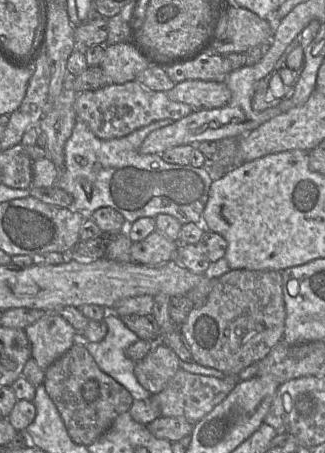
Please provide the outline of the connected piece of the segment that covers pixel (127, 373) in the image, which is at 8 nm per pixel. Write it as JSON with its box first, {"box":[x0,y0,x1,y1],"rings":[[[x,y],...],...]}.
{"box":[84,312,152,400],"rings":[[[108,312],[103,320],[108,328],[105,338],[100,342],[88,342],[84,347],[98,367],[125,387],[134,400],[148,399],[152,394],[139,384],[134,375],[136,363],[126,356],[126,349],[139,337],[114,312]]]}

